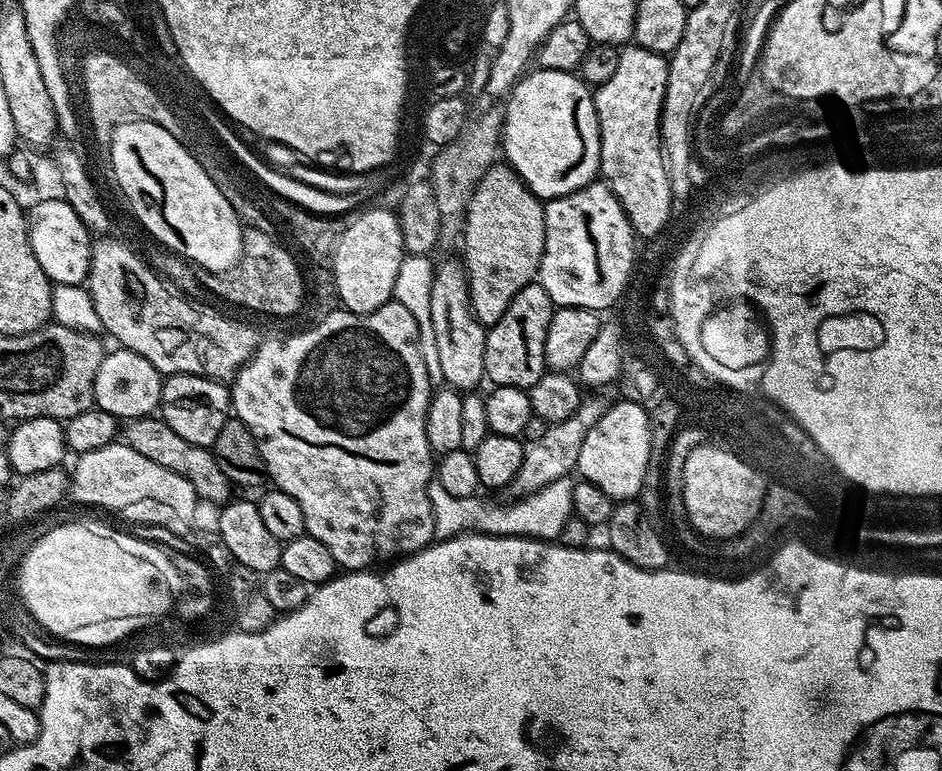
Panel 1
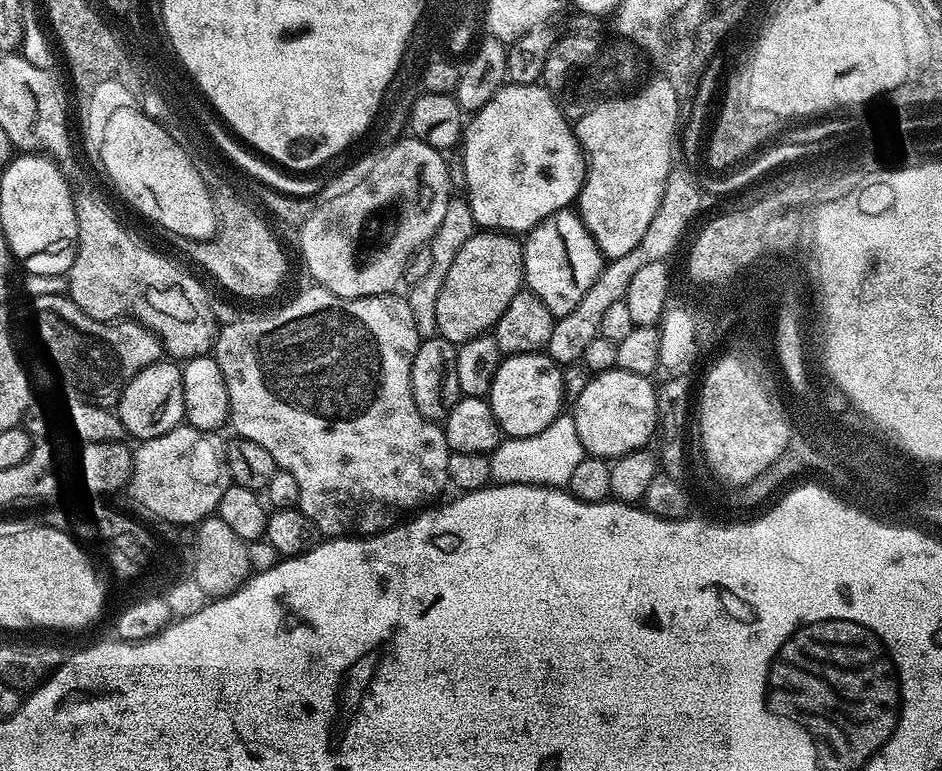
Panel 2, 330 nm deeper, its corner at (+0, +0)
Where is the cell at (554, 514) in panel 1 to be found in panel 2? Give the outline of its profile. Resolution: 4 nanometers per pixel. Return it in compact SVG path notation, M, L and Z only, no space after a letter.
M561 414L546 430L533 436L518 436L501 439L490 454L492 461L492 478L496 484L543 484L550 488L566 486L574 466L582 462L586 449L578 438L571 414Z

